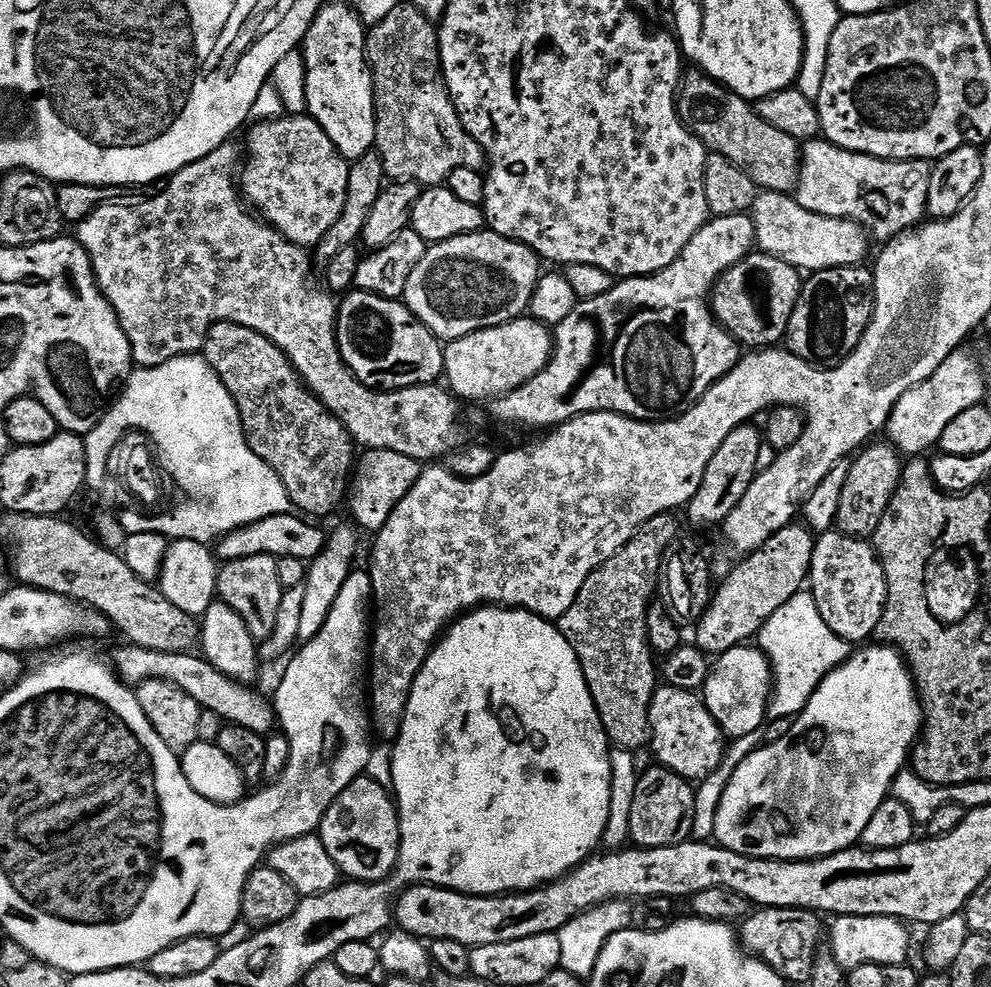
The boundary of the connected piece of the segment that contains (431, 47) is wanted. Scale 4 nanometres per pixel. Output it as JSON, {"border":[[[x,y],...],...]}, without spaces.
{"border":[[[410,2],[390,10],[382,22],[368,32],[368,65],[376,83],[376,147],[389,181],[421,186],[440,186],[459,168],[483,169],[486,157],[482,146],[462,126],[458,110],[444,81],[440,61],[440,34],[437,25]]]}

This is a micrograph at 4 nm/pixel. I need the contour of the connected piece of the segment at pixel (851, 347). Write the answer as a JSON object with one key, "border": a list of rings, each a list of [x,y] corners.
{"border":[[[867,267],[831,268],[825,272],[813,272],[807,277],[800,293],[800,301],[790,318],[787,347],[796,356],[809,360],[817,366],[835,366],[845,360],[848,355],[856,350],[860,339],[876,315],[876,278]]]}

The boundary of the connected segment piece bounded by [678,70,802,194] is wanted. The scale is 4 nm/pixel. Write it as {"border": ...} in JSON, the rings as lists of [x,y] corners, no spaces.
{"border":[[[692,70],[685,75],[678,93],[681,117],[693,136],[703,142],[709,153],[717,152],[734,162],[766,192],[795,193],[800,185],[801,141],[790,134],[782,134],[770,122],[760,117],[749,101],[734,94],[705,72]]]}

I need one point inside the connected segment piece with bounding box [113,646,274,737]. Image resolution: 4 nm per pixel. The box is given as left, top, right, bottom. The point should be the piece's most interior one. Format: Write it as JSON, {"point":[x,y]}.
{"point":[236,703]}

